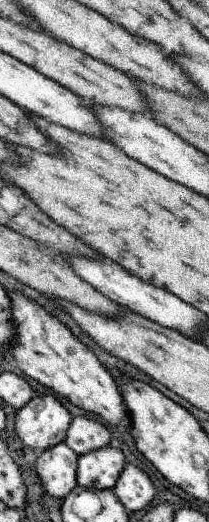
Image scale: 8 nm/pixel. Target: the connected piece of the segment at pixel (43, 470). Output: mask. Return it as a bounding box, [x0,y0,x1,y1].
[36,442,79,500]

